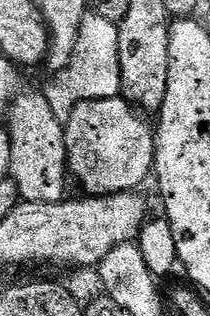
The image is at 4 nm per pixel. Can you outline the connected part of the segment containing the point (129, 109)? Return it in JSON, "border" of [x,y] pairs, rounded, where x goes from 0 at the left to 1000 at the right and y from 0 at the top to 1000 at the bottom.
{"border":[[[571,304],[414,316],[390,323],[333,361],[305,392],[314,437],[314,487],[324,491],[324,541],[338,566],[405,595],[424,623],[538,620],[567,608],[619,608],[662,598],[667,579],[700,557],[719,560],[743,513],[743,434],[729,396],[700,392],[690,370],[633,342],[605,316]]]}

